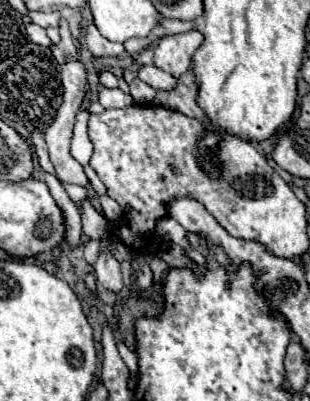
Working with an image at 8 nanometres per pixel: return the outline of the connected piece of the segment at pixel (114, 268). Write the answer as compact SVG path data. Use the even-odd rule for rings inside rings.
M109 250L99 252L97 262L95 262L93 268L95 268L95 276L97 276L97 280L99 280L107 290L119 292L119 290L123 288L119 262L117 262L117 258L115 258Z

